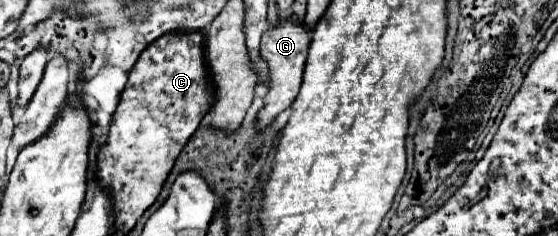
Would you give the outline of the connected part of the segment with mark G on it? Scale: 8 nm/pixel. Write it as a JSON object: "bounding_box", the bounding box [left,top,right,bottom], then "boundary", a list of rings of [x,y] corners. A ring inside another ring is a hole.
{"bounding_box":[257,23,311,131],"boundary":[[[279,23],[275,27],[269,27],[269,31],[261,39],[261,59],[267,61],[269,65],[269,91],[263,97],[263,107],[257,113],[257,131],[267,129],[279,113],[291,107],[293,99],[299,93],[301,87],[301,77],[305,69],[305,59],[307,59],[307,49],[309,49],[311,33],[305,29],[305,25],[295,25],[295,23]]]}

